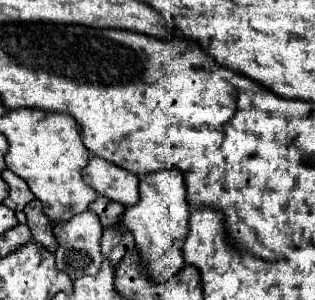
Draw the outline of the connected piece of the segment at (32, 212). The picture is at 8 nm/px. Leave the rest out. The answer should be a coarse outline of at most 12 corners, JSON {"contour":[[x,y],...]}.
{"contour":[[35,199],[25,207],[33,239],[55,253],[57,243],[51,221]]}

